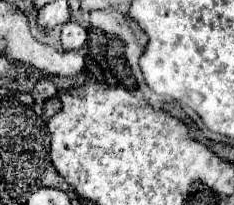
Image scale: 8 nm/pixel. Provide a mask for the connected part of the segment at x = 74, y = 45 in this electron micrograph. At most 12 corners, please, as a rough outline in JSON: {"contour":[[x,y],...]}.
{"contour":[[65,23],[61,31],[63,51],[85,45],[87,29]]}

